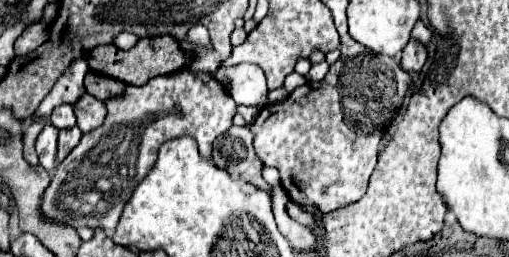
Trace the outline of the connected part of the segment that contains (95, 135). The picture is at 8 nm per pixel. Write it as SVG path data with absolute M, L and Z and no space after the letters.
M183 73L183 77L153 77L143 87L127 87L123 97L107 101L107 121L99 129L93 129L91 133L83 135L79 145L55 167L57 173L51 177L51 183L41 197L39 213L43 215L45 221L57 221L75 229L91 227L91 229L113 231L119 223L123 207L131 199L135 187L151 171L151 165L155 165L159 147L165 141L189 135L197 139L201 155L211 157L215 137L231 127L233 115L235 115L235 101L213 75Z

